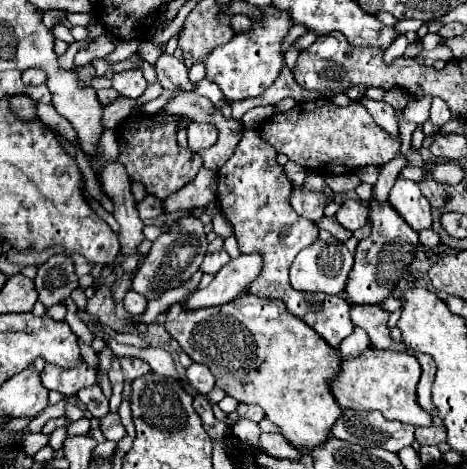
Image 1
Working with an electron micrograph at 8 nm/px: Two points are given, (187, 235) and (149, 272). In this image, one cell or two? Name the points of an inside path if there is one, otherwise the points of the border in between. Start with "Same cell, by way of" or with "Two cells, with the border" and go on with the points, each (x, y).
Same cell, by way of (163, 249)

